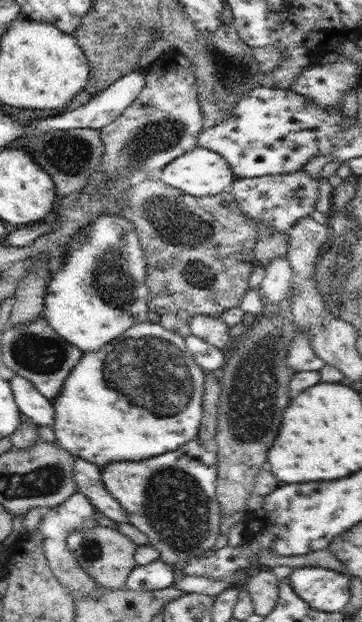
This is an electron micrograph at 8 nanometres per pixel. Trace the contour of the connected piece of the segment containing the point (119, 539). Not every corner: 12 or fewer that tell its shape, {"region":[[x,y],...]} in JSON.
{"region":[[96,525],[73,557],[107,590],[126,586],[136,543]]}

